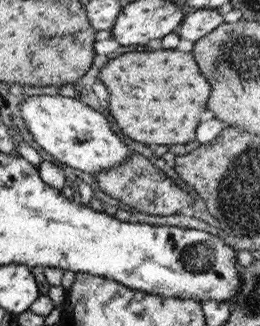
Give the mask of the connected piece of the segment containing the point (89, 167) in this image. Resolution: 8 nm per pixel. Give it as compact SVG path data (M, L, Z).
M29 94L28 100L25 97L19 106L22 120L40 148L66 168L93 174L113 168L129 158L130 148L110 130L108 120L83 101L66 96Z

